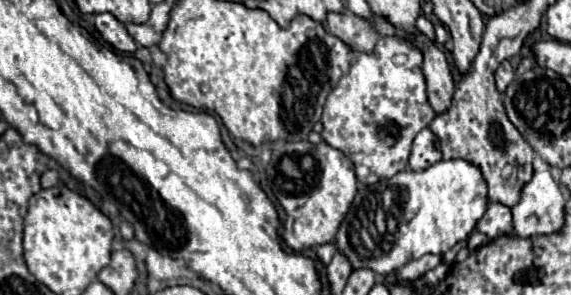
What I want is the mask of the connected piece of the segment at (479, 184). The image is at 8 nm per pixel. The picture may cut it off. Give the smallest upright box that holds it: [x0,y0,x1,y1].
[335,160,487,276]

